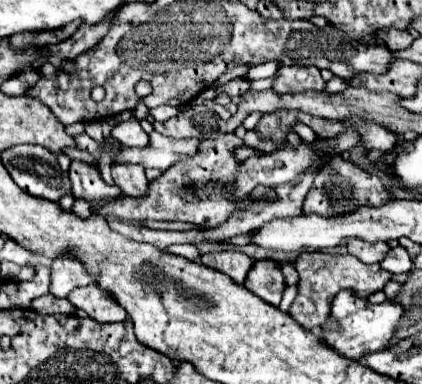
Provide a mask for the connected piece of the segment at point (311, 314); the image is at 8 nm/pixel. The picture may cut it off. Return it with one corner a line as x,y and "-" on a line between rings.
300,252
298,260
296,260
296,270
300,274
300,282
298,282
298,296
294,300
294,304
290,306
290,316
294,320
298,320
298,324
302,324
306,330
320,334
320,324
328,318
330,314
330,304
334,300
334,296
344,290
344,288
352,288
358,296
370,296
376,290
382,290
388,280
390,280
390,272
386,272
384,268
380,268
380,264
364,264
358,262
358,258
354,258
352,254
326,254
326,252

